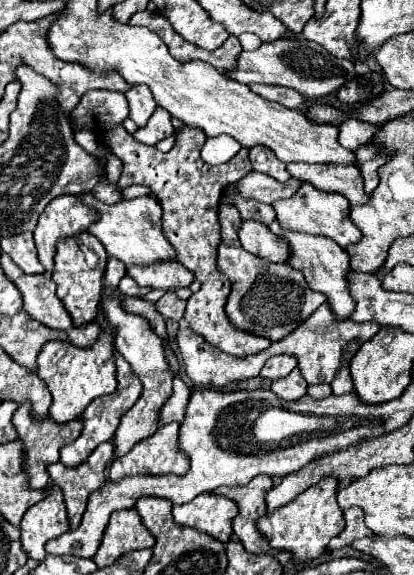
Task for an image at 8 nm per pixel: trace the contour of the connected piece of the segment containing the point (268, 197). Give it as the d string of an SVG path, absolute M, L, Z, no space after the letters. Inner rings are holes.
M252 170L250 174L234 182L234 190L246 200L258 200L258 202L272 204L278 198L290 198L300 188L300 184L302 182L296 178L290 178L288 182L276 182L274 178L268 178L266 174Z

